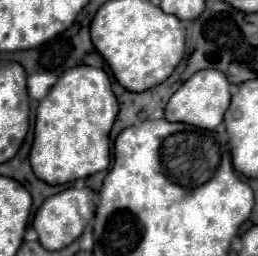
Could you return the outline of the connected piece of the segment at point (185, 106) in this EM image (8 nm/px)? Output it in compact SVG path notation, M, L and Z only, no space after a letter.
M199 70L193 74L167 102L165 118L169 122L185 122L197 128L215 130L223 122L223 114L229 106L229 80L221 70Z

